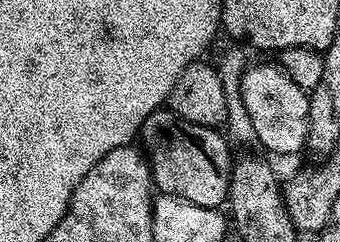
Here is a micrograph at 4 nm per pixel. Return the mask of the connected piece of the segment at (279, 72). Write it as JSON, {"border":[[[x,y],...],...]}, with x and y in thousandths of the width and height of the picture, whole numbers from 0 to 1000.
{"border":[[[735,269],[712,314],[712,413],[724,434],[726,475],[747,517],[747,562],[759,591],[771,587],[803,636],[874,636],[903,603],[909,566],[909,388],[879,347],[868,347],[862,318],[838,293],[835,273]]]}

